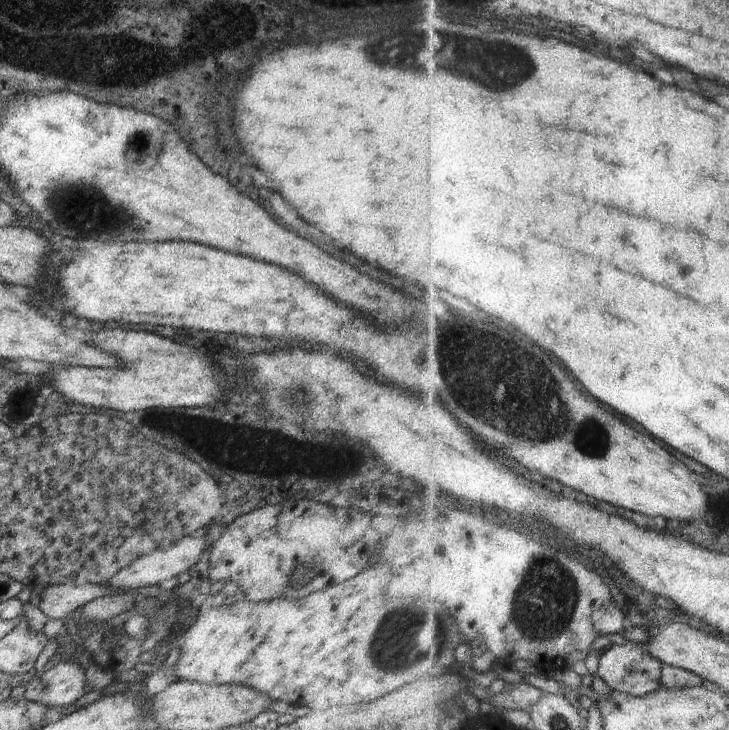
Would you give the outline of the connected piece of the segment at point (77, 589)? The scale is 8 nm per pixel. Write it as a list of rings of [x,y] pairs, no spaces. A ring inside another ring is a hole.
[[[104,583],[102,585],[84,584],[82,586],[52,584],[43,588],[40,593],[38,608],[48,618],[63,619],[68,614],[76,614],[78,610],[102,596],[113,593],[112,586]]]

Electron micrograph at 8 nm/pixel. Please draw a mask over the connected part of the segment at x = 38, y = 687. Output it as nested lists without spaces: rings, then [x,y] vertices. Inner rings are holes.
[[[60,661],[56,666],[25,683],[25,699],[46,708],[70,706],[88,694],[84,668],[76,662]]]

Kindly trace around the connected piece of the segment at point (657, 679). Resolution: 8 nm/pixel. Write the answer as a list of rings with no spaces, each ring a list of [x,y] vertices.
[[[626,644],[614,645],[610,649],[600,652],[601,663],[597,673],[612,691],[634,696],[650,696],[656,690],[662,690],[663,666],[662,660],[652,656],[648,645]]]

